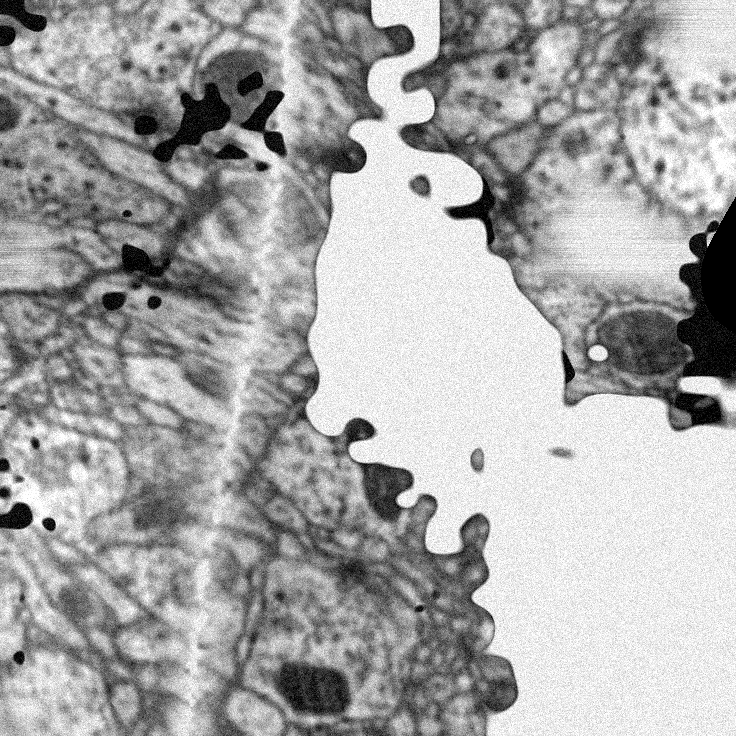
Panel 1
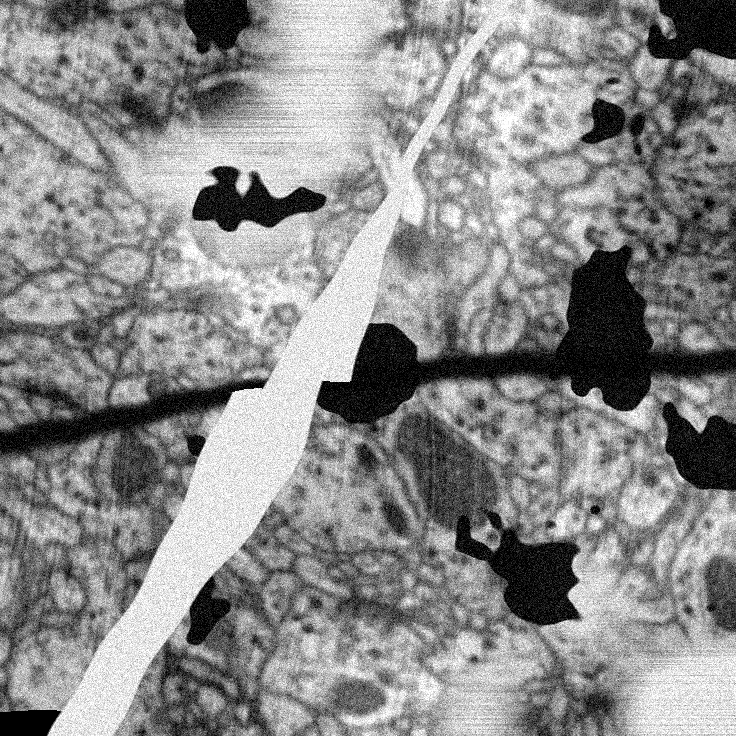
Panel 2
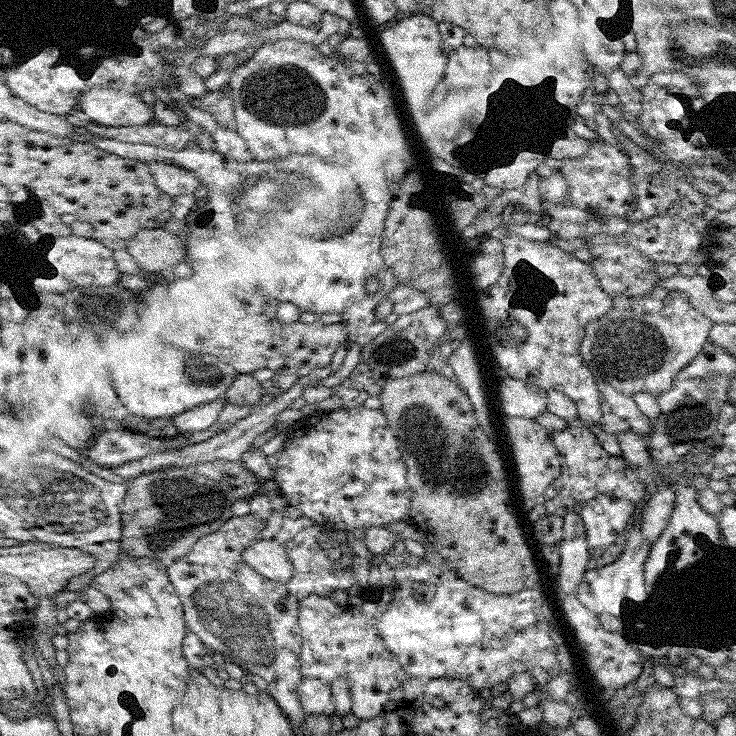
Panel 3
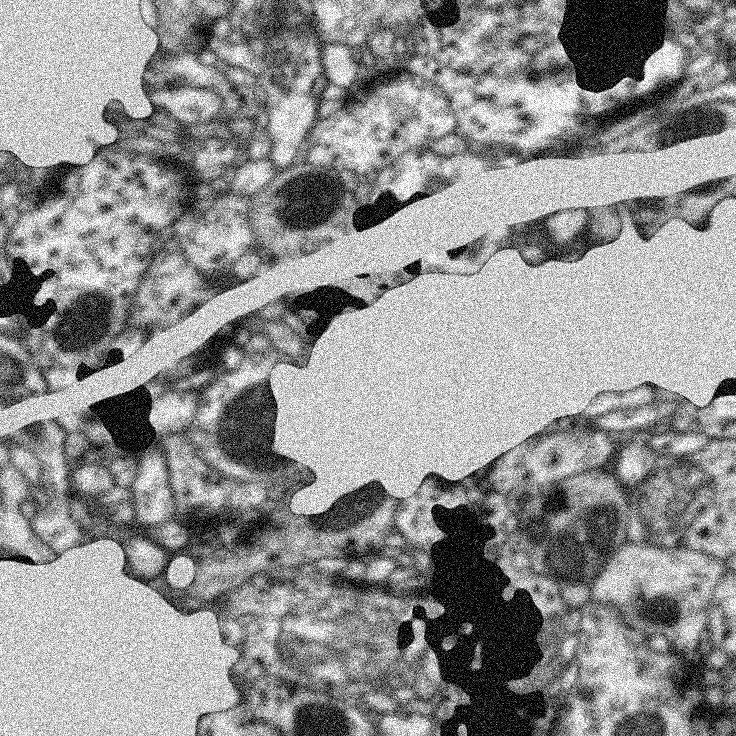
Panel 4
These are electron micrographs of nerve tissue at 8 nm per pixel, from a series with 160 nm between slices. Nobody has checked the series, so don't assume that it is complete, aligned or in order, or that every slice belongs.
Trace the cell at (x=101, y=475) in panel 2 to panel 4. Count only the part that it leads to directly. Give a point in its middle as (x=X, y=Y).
(x=576, y=528)

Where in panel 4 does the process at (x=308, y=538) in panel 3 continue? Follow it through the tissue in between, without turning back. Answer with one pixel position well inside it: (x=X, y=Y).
(x=326, y=631)

